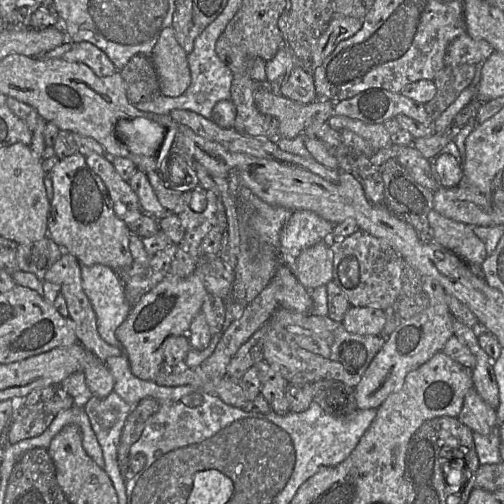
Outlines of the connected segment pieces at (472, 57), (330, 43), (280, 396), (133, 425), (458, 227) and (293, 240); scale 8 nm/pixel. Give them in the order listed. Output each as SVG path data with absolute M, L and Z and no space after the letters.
M467 32L453 40L447 47L445 66L484 62L494 52L494 48L485 40L474 39Z
M333 16L324 32L319 37L316 48L310 58L310 70L316 67L332 53L337 44L356 34L363 19L345 16Z
M264 359L254 366L259 370L261 394L269 403L271 411L278 415L284 415L290 412L285 394L288 381L281 374L274 371Z
M144 398L132 407L123 427L118 446L118 464L120 472L125 480L131 479L135 474L131 474L129 467L130 447L140 438L147 420L159 409L159 403L154 398Z
M435 210L428 214L433 241L459 256L465 262L481 265L488 256L484 243L472 227L446 218Z
M294 211L280 234L280 261L289 264L306 248L324 240L328 241L335 224L318 214L308 211Z

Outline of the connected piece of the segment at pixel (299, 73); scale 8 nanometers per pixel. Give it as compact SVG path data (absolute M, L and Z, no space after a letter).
M294 65L279 86L279 93L301 104L315 101L317 95L311 71L306 71L300 65Z

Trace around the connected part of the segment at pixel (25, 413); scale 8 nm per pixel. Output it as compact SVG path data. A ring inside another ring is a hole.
M56 390L50 400L34 405L26 405L23 401L13 402L8 443L15 444L41 435L61 411L73 406L73 398L65 390Z

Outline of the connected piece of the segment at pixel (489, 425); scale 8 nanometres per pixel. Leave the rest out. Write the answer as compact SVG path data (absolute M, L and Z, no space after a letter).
M472 388L465 395L461 412L457 417L473 432L488 435L496 426L496 409L488 405Z

